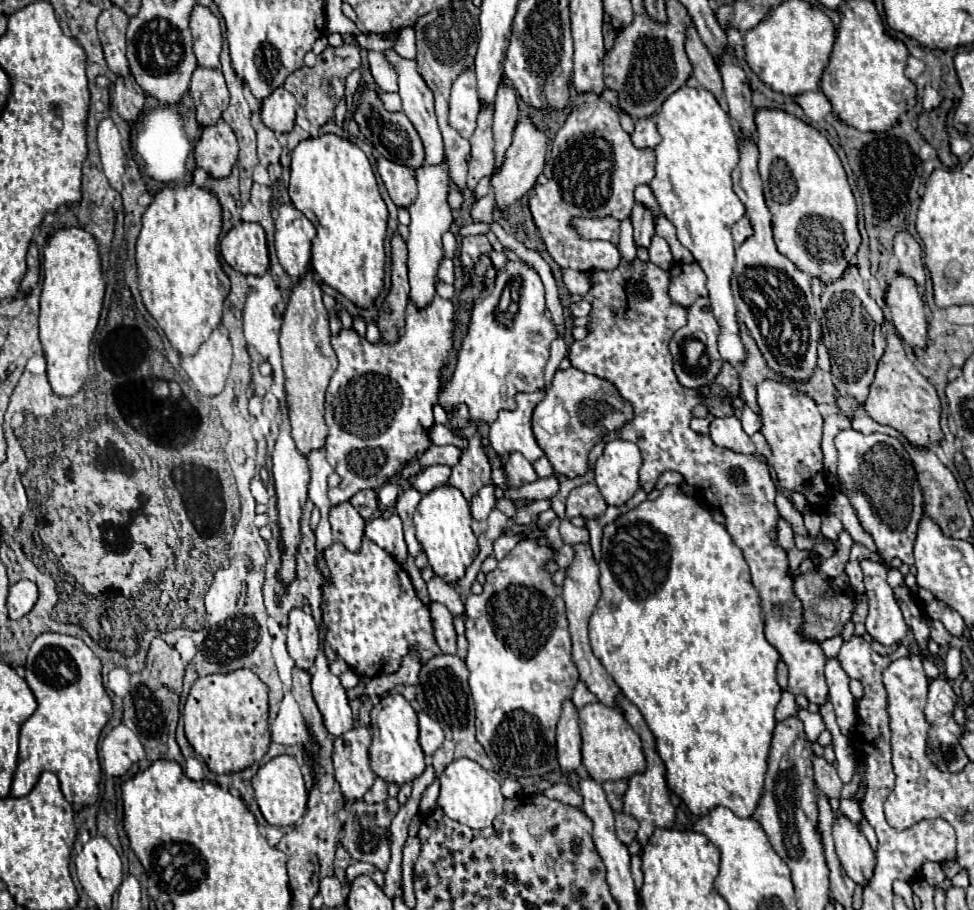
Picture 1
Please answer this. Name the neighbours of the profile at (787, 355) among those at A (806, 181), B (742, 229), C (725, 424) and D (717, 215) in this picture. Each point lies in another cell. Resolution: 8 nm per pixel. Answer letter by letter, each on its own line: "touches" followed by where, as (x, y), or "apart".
A: touches (771, 217)
B: touches (752, 230)
C: apart
D: touches (731, 178)

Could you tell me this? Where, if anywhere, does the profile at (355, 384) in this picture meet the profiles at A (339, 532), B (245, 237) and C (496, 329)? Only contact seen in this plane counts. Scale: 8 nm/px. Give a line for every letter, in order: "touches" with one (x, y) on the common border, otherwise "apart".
A: touches (340, 503)
B: apart
C: touches (437, 395)

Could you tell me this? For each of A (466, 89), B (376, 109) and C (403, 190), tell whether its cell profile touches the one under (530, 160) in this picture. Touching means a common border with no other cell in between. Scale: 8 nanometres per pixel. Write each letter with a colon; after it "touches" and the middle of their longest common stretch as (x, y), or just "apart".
A: apart
B: apart
C: apart

